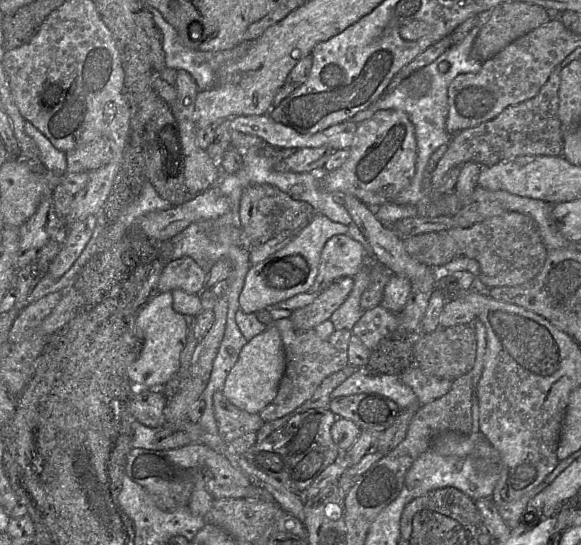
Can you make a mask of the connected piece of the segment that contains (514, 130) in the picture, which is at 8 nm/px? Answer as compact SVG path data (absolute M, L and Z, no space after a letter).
M558 65L539 93L518 105L503 110L494 119L452 136L445 155L437 164L429 184L429 217L453 216L459 211L459 203L453 192L444 191L444 178L453 167L474 162L489 167L520 156L559 157L563 153L564 127L558 117L558 89L560 84Z

